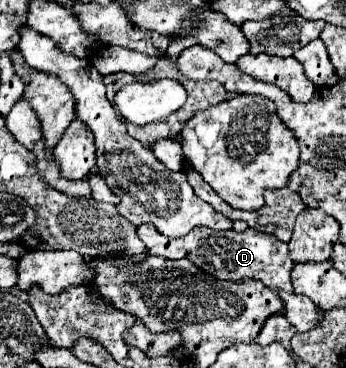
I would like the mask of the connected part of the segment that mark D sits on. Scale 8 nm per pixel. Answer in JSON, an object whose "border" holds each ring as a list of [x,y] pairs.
{"border":[[[143,223],[139,225],[139,239],[149,247],[151,255],[161,255],[165,259],[189,259],[195,267],[211,273],[223,281],[241,281],[241,279],[257,279],[269,289],[277,291],[293,291],[289,273],[293,269],[293,261],[289,257],[287,243],[279,241],[275,235],[259,233],[255,229],[247,229],[245,233],[237,231],[211,231],[209,227],[195,227],[195,231],[187,233],[185,237],[173,239],[159,235],[155,225]]]}

